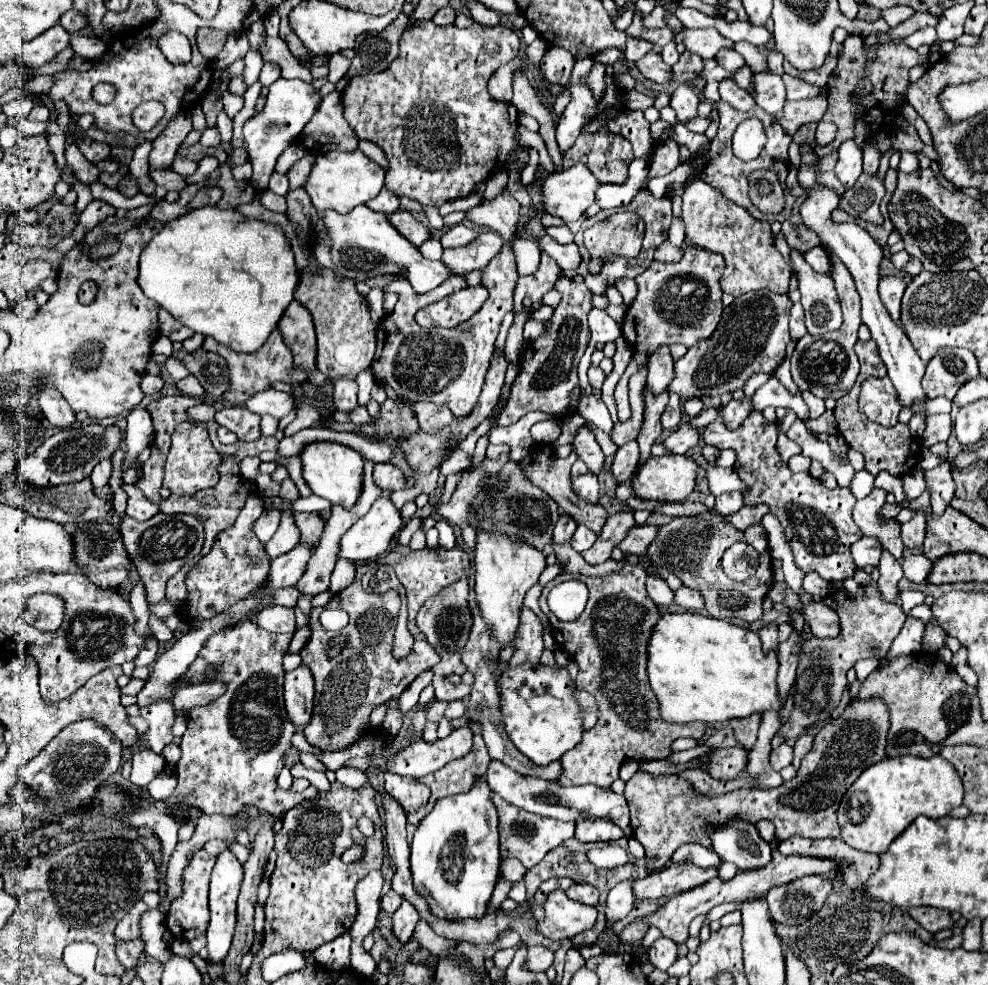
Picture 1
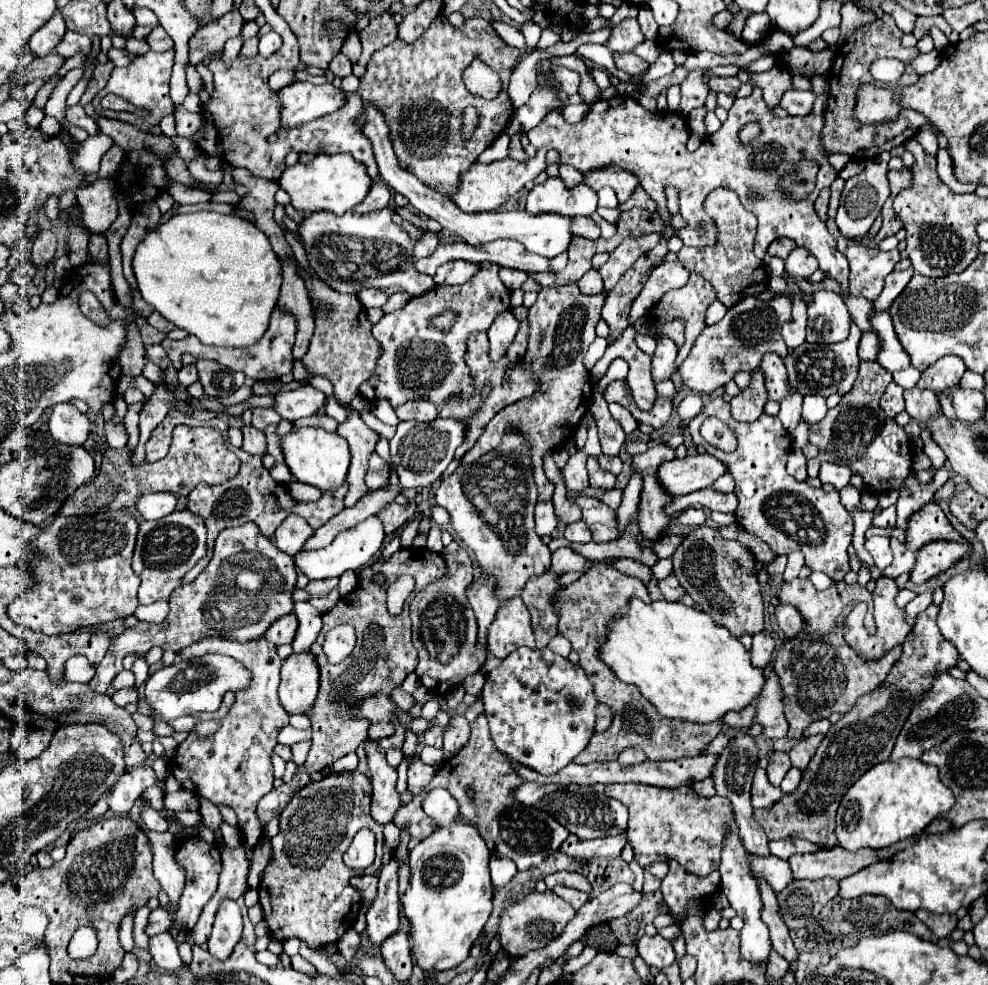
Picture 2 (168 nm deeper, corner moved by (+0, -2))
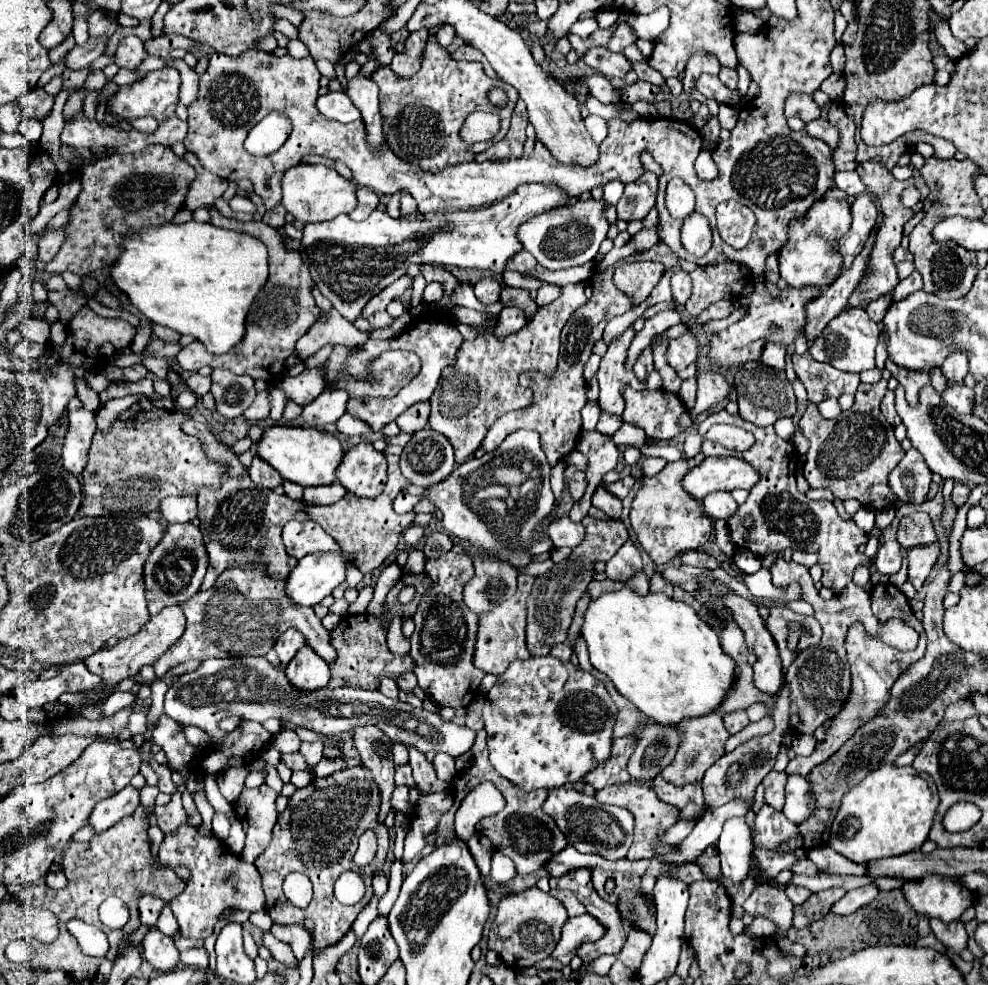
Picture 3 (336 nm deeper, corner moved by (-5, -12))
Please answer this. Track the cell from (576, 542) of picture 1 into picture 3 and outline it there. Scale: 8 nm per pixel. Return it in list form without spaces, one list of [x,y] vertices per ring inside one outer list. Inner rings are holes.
[[[570,518],[554,520],[554,522],[548,526],[548,534],[550,534],[550,540],[554,542],[556,548],[562,548],[562,546],[576,548],[576,546],[580,546],[580,544],[584,542],[584,538],[586,538],[584,526],[572,522]]]

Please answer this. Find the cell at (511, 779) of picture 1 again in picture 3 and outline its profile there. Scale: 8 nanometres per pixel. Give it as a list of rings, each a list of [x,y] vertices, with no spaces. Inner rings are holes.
[[[556,788],[550,792],[546,802],[542,804],[542,810],[554,818],[558,828],[568,836],[568,842],[584,854],[600,854],[608,860],[624,858],[630,844],[632,844],[632,828],[634,828],[634,816],[626,808],[600,804],[594,796],[586,796],[576,790]]]

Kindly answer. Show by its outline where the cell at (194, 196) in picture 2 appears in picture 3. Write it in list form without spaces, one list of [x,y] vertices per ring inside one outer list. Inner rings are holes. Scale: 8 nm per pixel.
[[[210,208],[210,222],[214,226],[220,226],[226,230],[248,232],[248,234],[260,238],[268,248],[270,276],[268,276],[268,284],[264,284],[264,288],[260,290],[260,296],[256,296],[256,304],[252,306],[252,312],[248,314],[248,336],[244,338],[244,344],[238,344],[232,352],[228,352],[224,356],[208,356],[208,352],[204,352],[200,342],[192,342],[190,346],[186,346],[178,352],[178,356],[176,356],[178,366],[182,370],[190,370],[190,372],[200,370],[202,366],[210,366],[210,368],[224,368],[234,374],[252,374],[254,378],[256,378],[256,374],[264,376],[266,370],[278,362],[280,354],[284,356],[284,362],[288,356],[294,354],[298,338],[316,322],[320,308],[316,306],[316,302],[312,298],[314,282],[308,274],[308,268],[300,260],[300,254],[286,252],[280,234],[274,228],[270,228],[268,224],[264,224],[262,220],[260,222],[256,222],[256,220],[240,222],[234,218],[226,218],[216,208]]]

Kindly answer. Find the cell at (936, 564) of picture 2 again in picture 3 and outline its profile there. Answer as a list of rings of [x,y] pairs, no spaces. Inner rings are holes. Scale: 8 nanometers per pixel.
[[[928,544],[908,550],[908,580],[914,584],[916,590],[922,588],[938,556],[940,556],[940,544]]]

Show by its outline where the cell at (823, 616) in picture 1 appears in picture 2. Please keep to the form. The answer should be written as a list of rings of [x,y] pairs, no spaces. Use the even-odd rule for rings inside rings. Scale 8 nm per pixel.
[[[779,604],[775,608],[775,618],[777,618],[779,628],[785,632],[785,638],[793,638],[803,630],[801,614],[789,604]]]

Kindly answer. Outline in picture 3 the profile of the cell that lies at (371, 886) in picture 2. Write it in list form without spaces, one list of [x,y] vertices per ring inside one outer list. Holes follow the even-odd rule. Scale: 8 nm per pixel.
[[[382,870],[372,876],[372,888],[374,888],[374,896],[376,898],[382,898],[386,894],[386,890],[388,890],[388,878],[386,878],[386,874]]]

